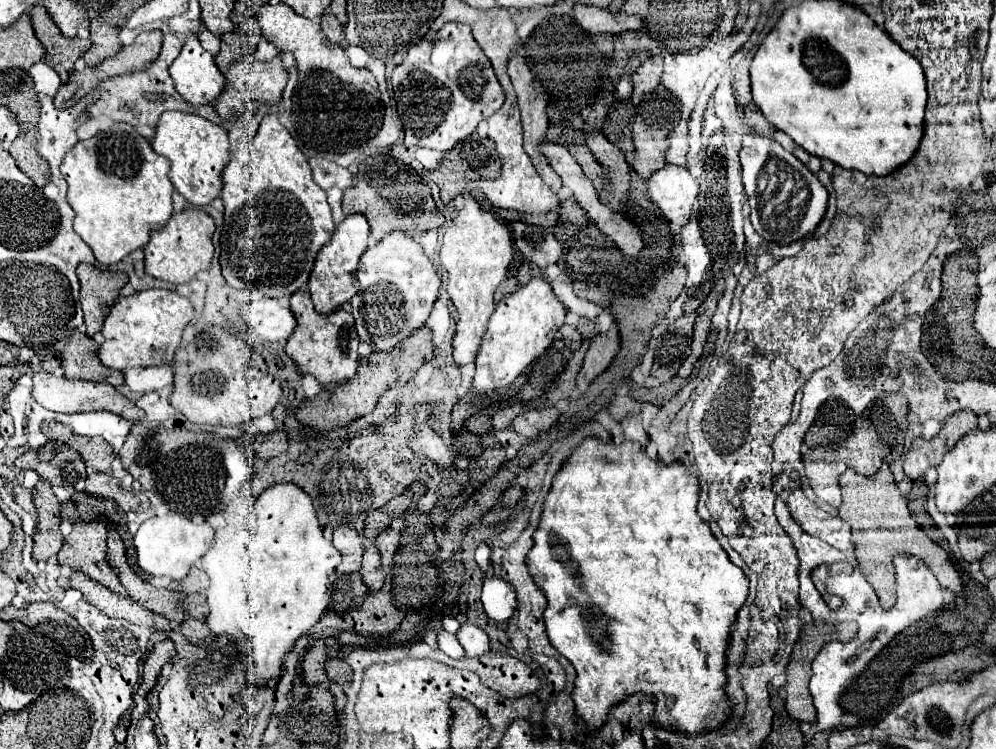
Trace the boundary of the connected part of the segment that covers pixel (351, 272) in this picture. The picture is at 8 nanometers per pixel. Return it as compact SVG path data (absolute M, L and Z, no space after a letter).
M359 213L347 215L335 229L331 241L319 251L315 267L309 275L309 293L315 303L315 311L321 315L329 315L335 309L339 309L343 303L347 303L357 291L359 291L359 281L355 277L359 257L367 249L367 239L369 239L369 225L367 219Z

